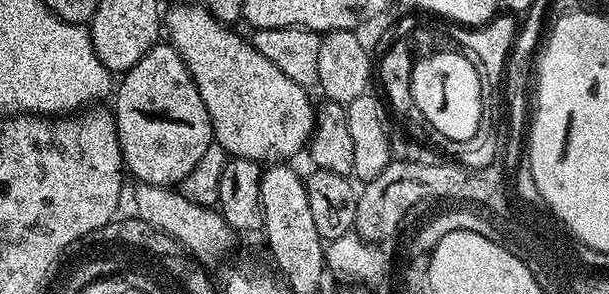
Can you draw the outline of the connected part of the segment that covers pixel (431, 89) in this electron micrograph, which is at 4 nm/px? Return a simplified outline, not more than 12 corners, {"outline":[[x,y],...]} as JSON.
{"outline":[[461,53],[414,60],[411,91],[433,133],[466,143],[483,116]]}

